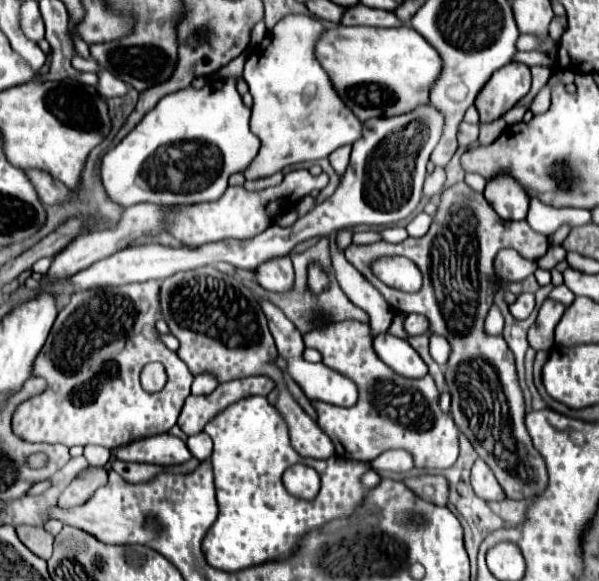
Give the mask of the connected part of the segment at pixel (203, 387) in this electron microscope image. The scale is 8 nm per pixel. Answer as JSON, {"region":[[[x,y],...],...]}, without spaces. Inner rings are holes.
{"region":[[[199,374],[195,376],[195,382],[191,386],[191,394],[195,396],[207,396],[217,388],[217,380],[211,374]]]}

